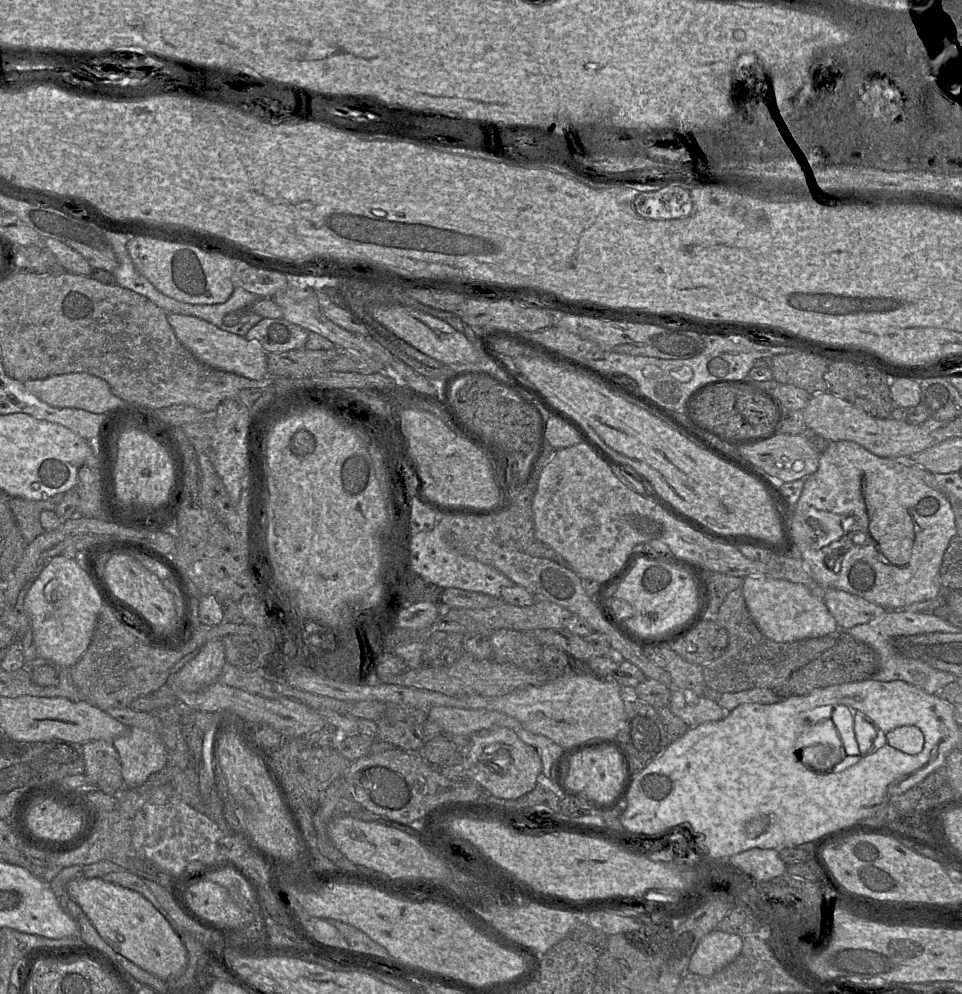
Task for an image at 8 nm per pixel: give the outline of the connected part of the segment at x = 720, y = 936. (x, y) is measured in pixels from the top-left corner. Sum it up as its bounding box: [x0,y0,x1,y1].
[688,929,742,977]

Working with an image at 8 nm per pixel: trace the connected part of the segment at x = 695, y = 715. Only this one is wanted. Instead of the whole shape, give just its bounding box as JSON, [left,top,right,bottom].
[668,688,727,727]

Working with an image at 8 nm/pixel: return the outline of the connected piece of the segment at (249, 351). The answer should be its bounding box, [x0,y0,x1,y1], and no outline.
[167,314,267,380]

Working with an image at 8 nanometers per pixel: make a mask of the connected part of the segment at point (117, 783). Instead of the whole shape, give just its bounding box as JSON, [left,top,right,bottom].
[82,740,124,795]

